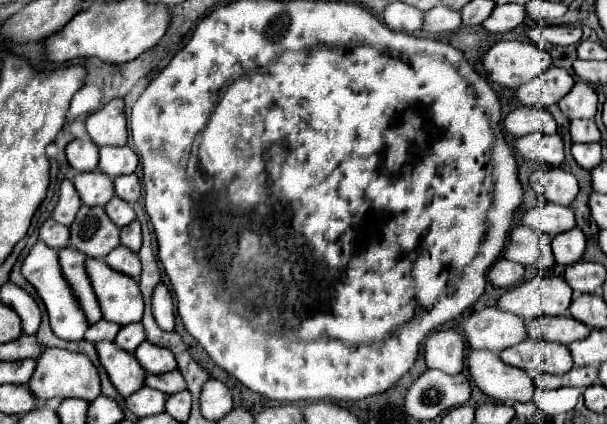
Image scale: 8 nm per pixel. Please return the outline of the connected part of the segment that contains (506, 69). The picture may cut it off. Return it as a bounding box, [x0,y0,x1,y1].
[482,42,552,88]

